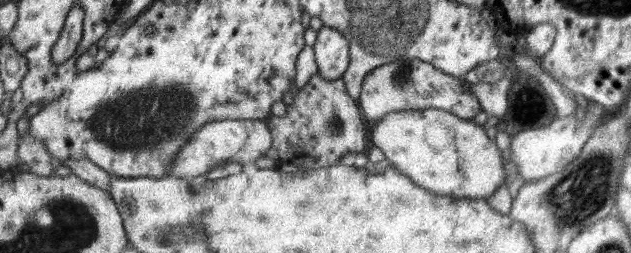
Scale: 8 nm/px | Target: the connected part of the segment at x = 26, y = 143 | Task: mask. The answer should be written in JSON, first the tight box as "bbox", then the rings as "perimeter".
{"bbox":[18,131,56,177],"perimeter":[[[26,131],[22,139],[18,141],[18,156],[28,171],[40,177],[55,176],[56,163],[50,157],[47,145],[41,139],[33,137]]]}

